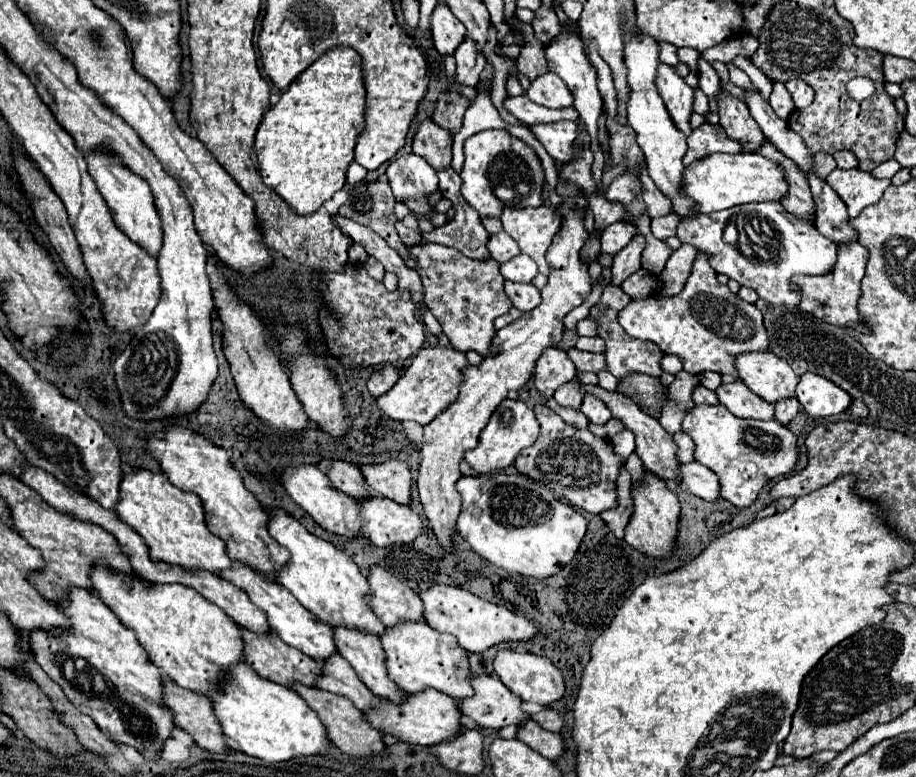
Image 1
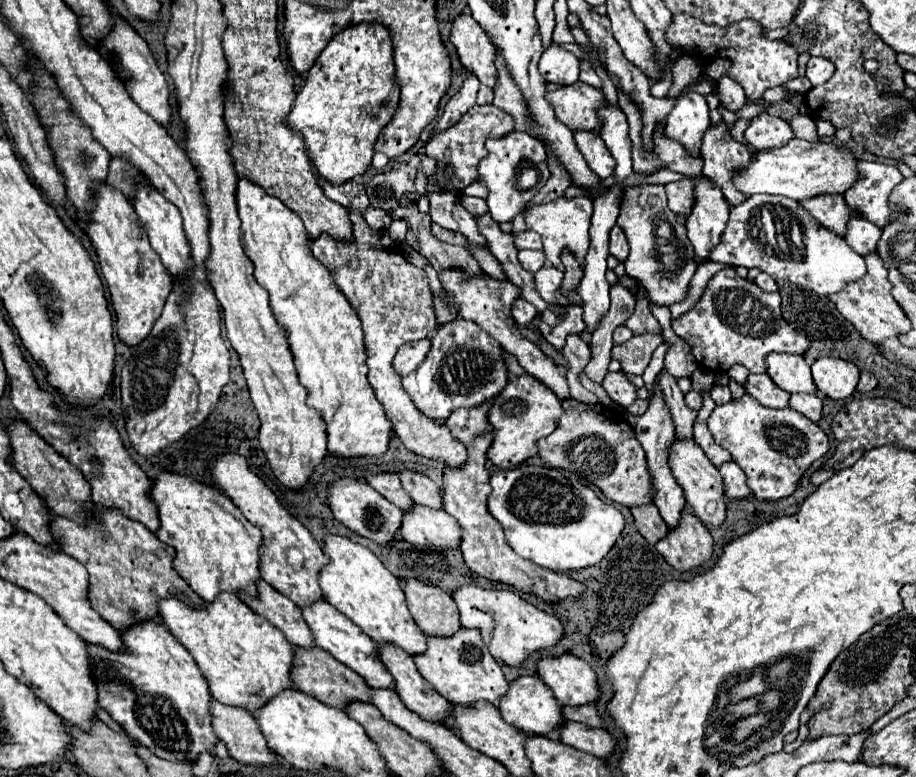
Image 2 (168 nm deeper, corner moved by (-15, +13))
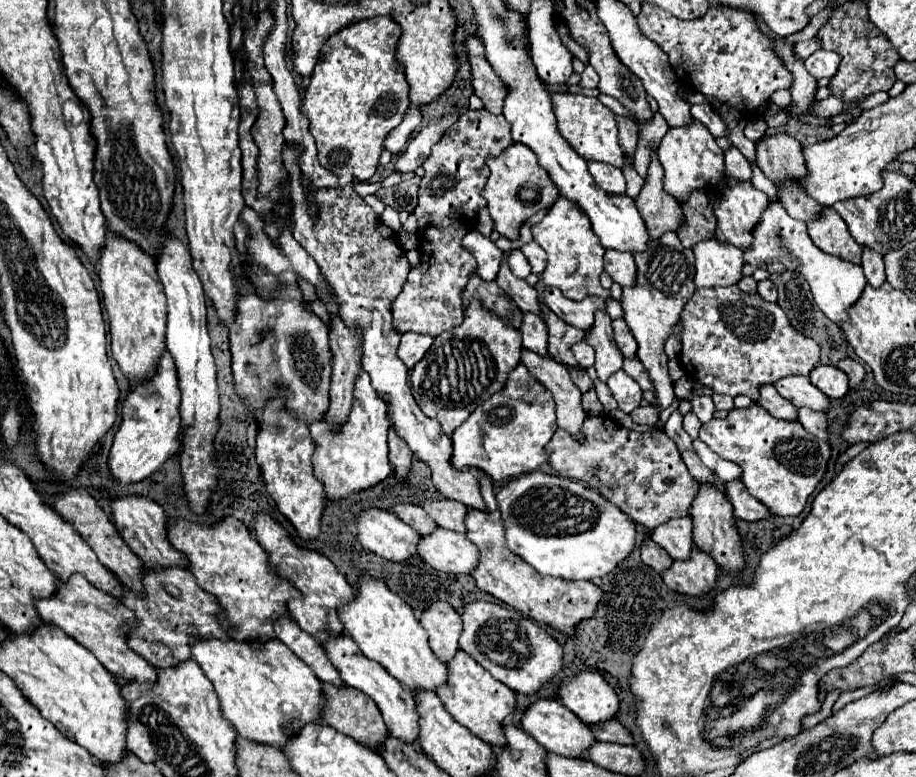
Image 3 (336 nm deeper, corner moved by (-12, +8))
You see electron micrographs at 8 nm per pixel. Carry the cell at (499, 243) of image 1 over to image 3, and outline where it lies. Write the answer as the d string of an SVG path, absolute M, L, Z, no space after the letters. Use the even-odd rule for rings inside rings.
M529 241L529 243L525 243L525 245L521 247L521 251L523 251L523 255L529 259L529 263L531 263L531 267L533 267L533 273L541 273L541 271L545 269L545 265L547 265L547 255L545 255L545 251L541 249L541 245L537 245L535 241Z

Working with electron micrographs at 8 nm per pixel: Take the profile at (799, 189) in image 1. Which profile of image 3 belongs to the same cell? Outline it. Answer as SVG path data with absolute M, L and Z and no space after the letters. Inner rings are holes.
M825 207L817 215L817 219L807 223L807 227L809 227L809 237L821 251L853 263L861 261L861 245L853 241L845 221L841 221L841 215L833 207Z

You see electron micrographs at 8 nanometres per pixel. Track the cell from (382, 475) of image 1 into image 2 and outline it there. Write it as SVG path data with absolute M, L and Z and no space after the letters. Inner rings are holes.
M404 470L400 472L400 480L404 490L412 496L414 504L428 506L432 510L442 508L442 488L436 482L432 482L428 476Z

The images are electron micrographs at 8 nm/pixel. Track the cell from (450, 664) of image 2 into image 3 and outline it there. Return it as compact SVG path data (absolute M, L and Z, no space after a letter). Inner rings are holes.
M459 649L455 657L447 663L447 673L447 681L435 689L445 709L453 715L455 721L459 721L485 743L493 747L503 745L503 721L515 709L515 693L501 681L493 679L487 669L481 669L481 665L477 665L477 661L473 661L473 657L469 657L469 653L465 653L463 649Z

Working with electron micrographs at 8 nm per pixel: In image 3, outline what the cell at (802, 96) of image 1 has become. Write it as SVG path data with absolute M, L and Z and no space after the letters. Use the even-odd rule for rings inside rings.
M815 51L807 61L805 61L805 69L815 77L815 79L823 79L823 77L833 77L837 73L841 57L833 51Z

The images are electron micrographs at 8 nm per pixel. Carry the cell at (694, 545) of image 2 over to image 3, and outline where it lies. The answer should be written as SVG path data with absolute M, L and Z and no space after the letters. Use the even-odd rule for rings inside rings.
M693 549L689 561L673 561L663 573L667 587L685 595L703 595L713 589L717 579L717 563L709 553Z

